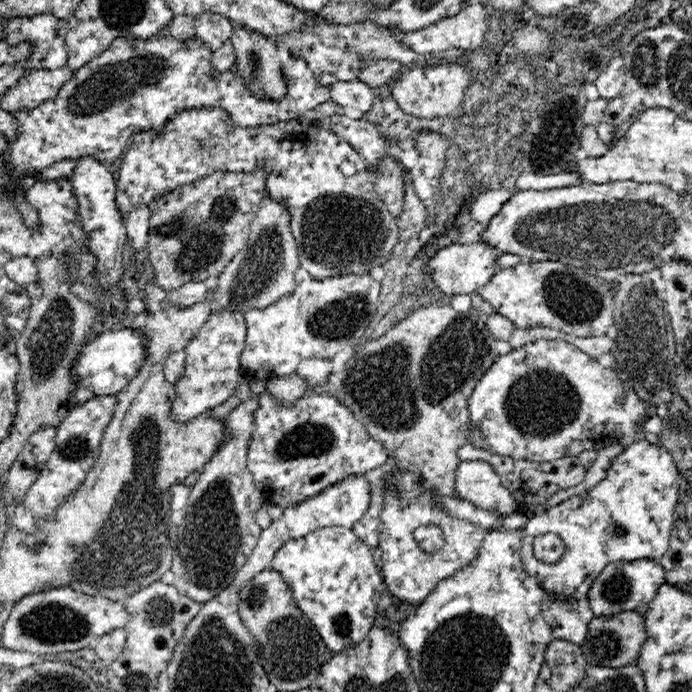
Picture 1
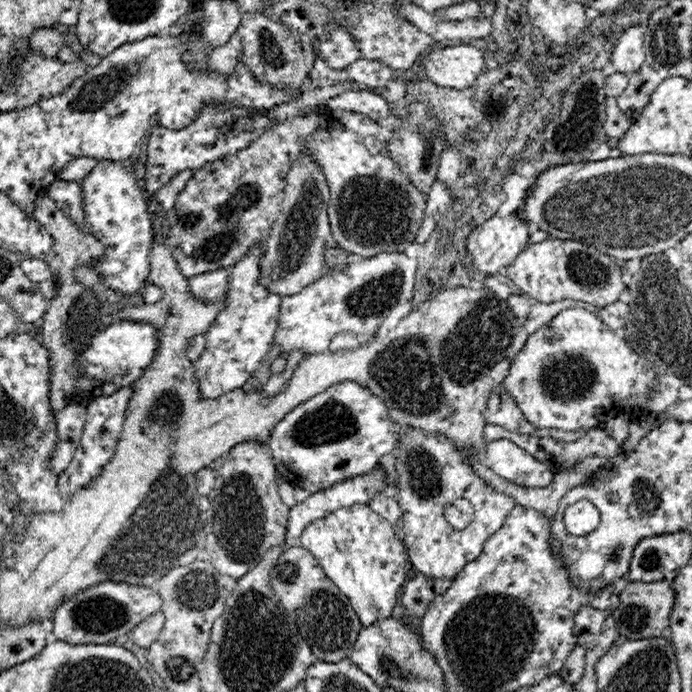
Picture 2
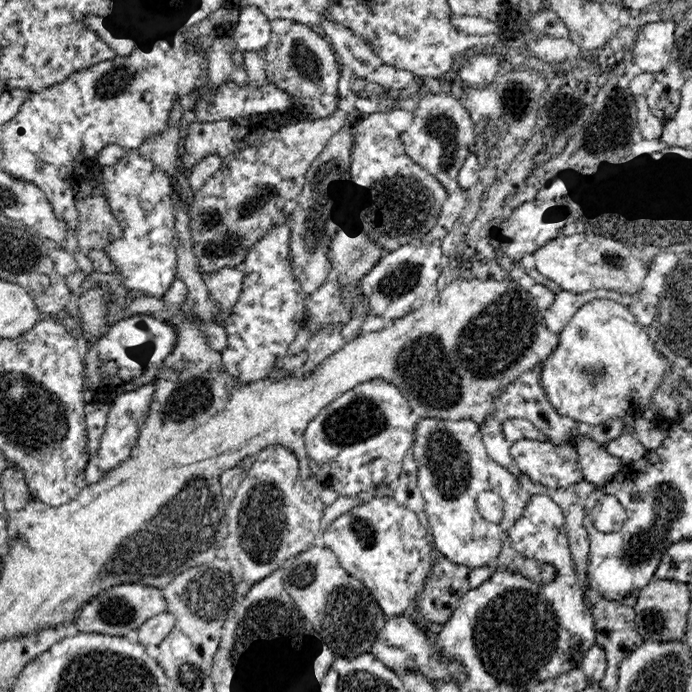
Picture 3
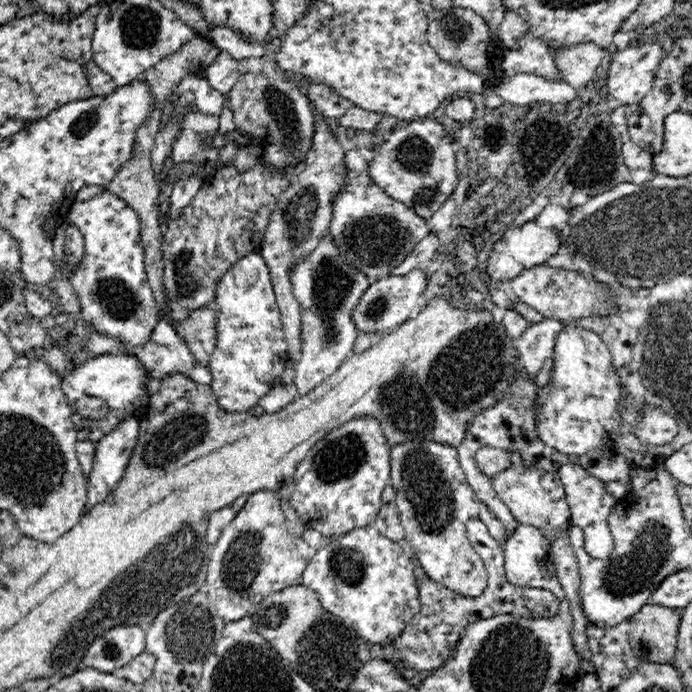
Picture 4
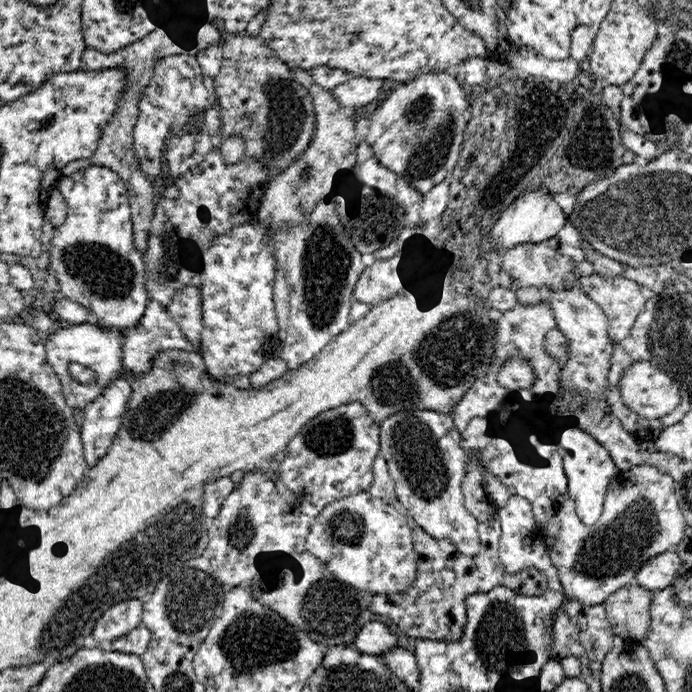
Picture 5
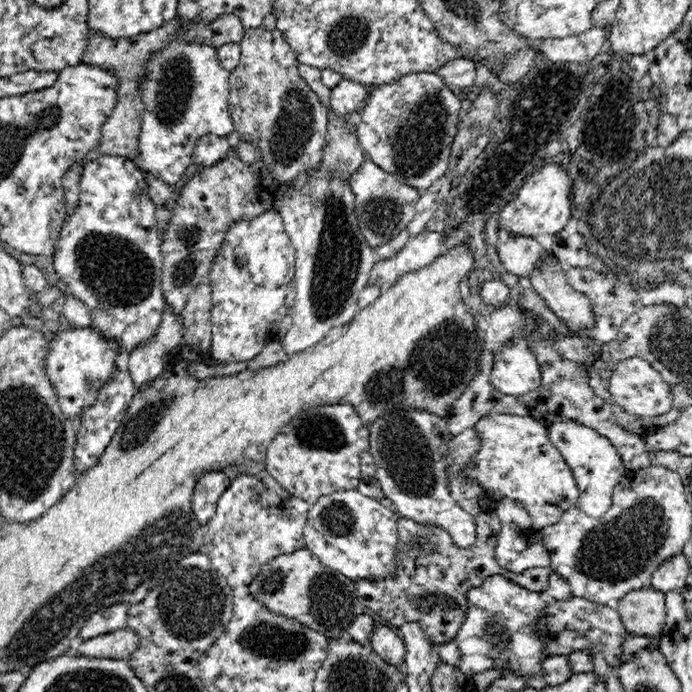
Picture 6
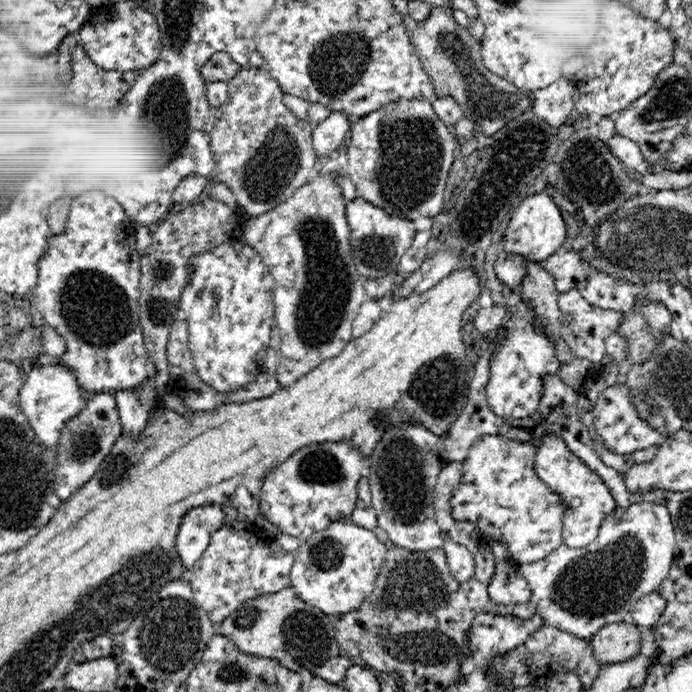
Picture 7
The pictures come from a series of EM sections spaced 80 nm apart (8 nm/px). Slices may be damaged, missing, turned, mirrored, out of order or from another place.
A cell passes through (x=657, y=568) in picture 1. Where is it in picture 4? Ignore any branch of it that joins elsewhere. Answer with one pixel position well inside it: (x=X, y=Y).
(x=679, y=589)

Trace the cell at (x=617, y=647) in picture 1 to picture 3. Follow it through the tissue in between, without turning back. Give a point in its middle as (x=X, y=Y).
(x=662, y=609)

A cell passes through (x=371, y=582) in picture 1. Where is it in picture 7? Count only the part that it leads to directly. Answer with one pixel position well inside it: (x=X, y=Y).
(x=336, y=570)

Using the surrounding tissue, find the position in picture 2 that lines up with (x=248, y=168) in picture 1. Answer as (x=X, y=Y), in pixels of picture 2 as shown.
(x=270, y=147)

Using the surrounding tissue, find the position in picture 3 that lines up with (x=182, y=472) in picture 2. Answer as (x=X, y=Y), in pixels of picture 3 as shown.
(x=208, y=470)

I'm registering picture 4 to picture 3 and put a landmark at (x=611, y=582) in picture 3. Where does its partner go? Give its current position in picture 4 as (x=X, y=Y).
(x=603, y=608)

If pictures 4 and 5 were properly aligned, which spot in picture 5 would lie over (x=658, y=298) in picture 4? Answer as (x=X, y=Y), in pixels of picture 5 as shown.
(x=659, y=277)

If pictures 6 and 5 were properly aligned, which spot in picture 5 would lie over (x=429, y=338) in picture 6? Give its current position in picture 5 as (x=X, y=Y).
(x=431, y=337)

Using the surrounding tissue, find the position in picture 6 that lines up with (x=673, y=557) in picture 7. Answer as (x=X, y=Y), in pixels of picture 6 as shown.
(x=691, y=525)

